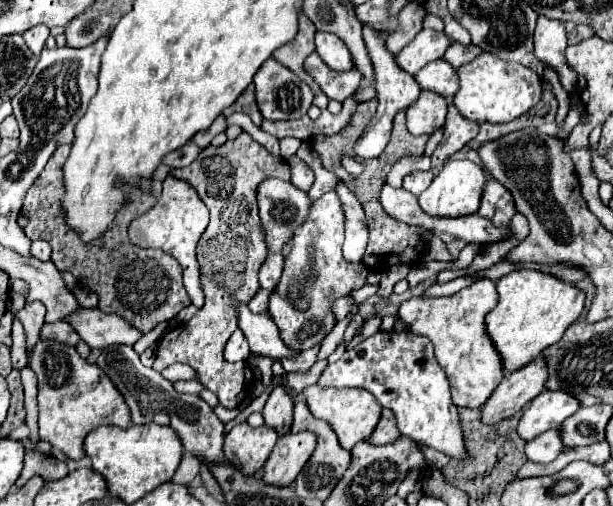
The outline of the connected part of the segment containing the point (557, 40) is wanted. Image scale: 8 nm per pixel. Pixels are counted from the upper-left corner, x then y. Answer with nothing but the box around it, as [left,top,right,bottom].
[533,16,577,92]

